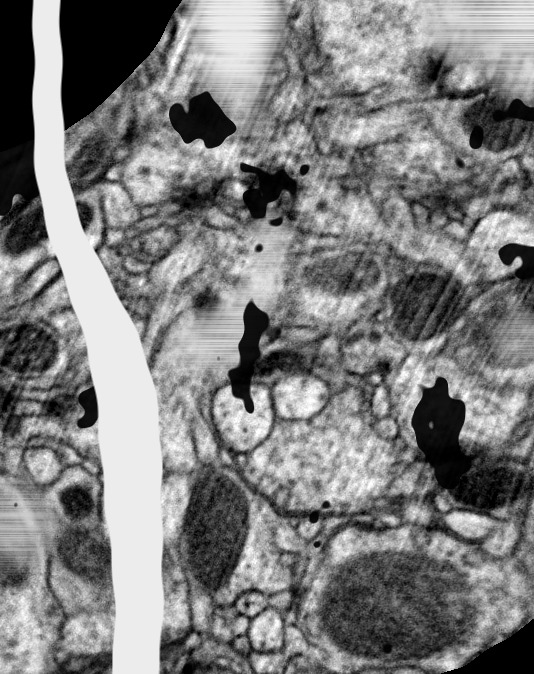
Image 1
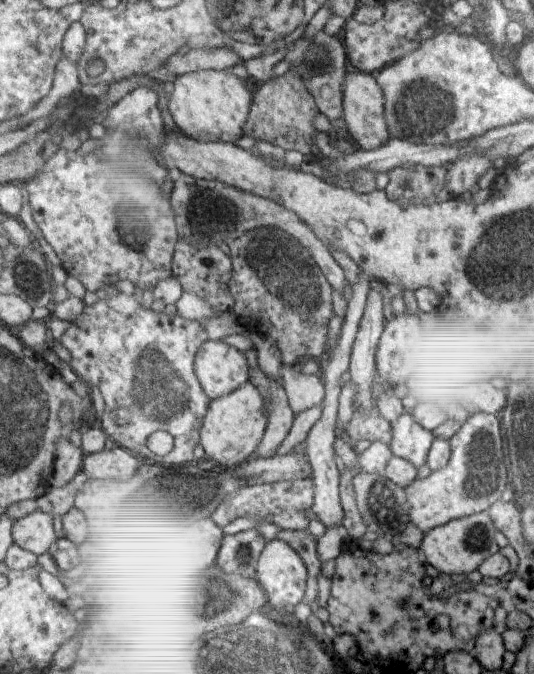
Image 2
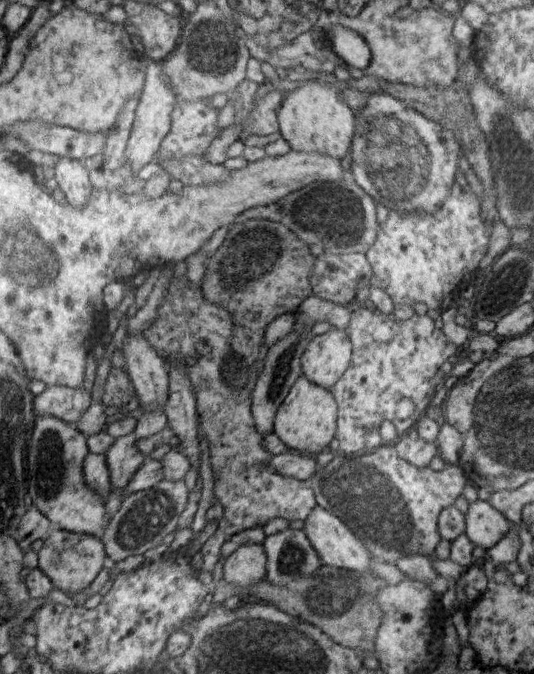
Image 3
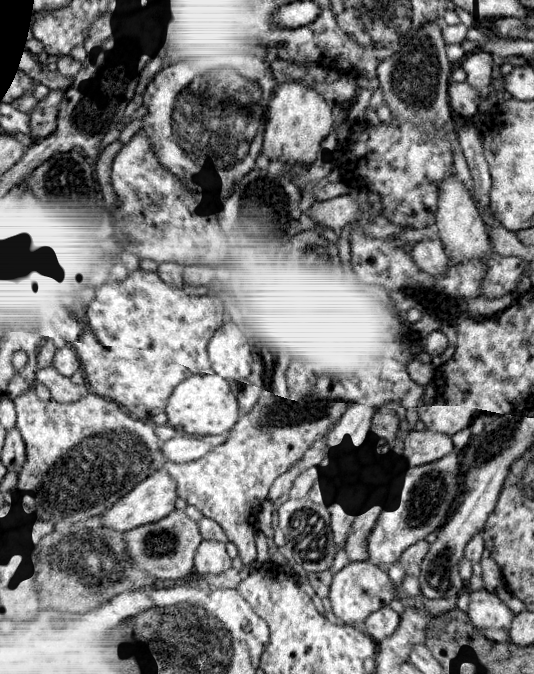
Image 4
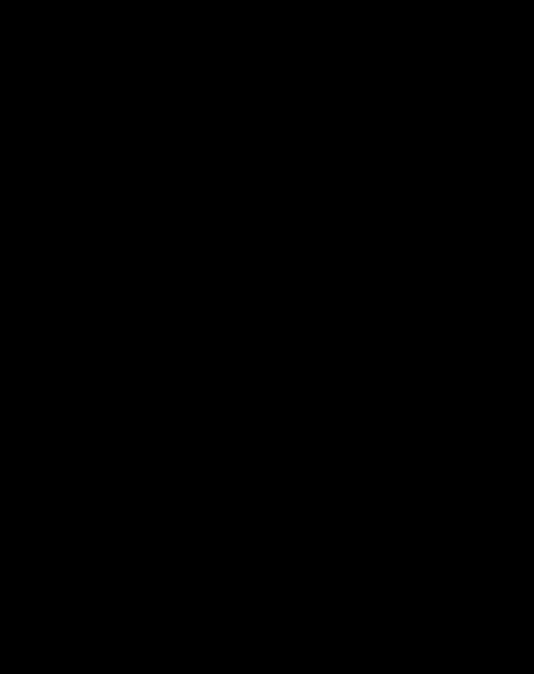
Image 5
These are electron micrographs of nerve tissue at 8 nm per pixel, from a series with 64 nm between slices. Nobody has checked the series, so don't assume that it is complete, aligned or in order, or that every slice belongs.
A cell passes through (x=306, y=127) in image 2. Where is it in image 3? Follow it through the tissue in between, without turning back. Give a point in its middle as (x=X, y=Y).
(x=262, y=116)

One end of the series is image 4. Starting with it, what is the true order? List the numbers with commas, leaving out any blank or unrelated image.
4, 1, 3, 2

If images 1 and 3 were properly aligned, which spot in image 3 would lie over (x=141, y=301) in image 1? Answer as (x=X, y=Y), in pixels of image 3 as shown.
(x=160, y=442)

